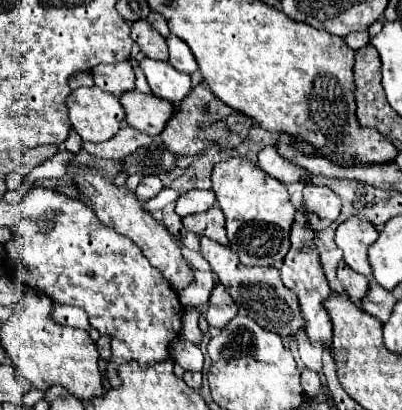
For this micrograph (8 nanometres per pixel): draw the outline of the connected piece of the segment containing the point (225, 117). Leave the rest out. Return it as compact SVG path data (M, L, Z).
M199 83L193 87L189 97L185 97L177 105L177 111L161 131L161 141L165 143L165 147L169 147L169 151L177 155L199 155L211 143L225 149L235 149L245 141L251 125L253 119L229 109L203 83Z

